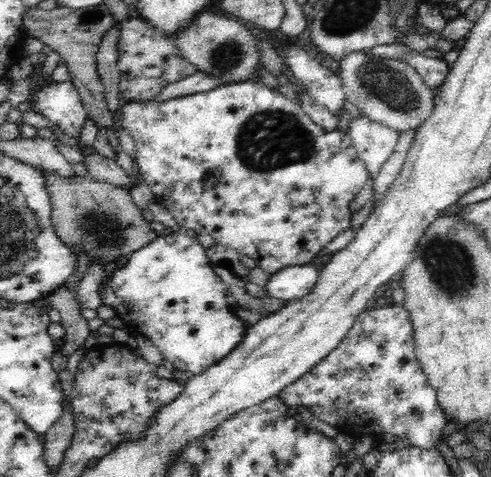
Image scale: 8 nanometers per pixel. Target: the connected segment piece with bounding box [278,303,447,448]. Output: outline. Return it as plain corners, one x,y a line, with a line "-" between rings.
392,303
384,308
366,309
356,318
352,329
340,344
324,360
310,368
310,372
285,386
278,397
292,412
296,407
304,405
316,418
324,420
340,433
350,435
354,440
392,434
400,438
400,444
408,440
410,447
437,447
447,418
437,406
436,389
432,388
421,368
414,342
414,328
408,310
403,305

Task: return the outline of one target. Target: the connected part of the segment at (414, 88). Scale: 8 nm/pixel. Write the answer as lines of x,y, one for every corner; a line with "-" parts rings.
364,52
358,55
351,55
347,61
340,61
339,75
342,77
344,97
348,102
352,102
361,111
362,116
382,124
382,126
394,129
412,130
417,128
430,116
435,107
435,95
423,78
416,72
414,67
404,61
392,58
382,58
376,56
374,59
370,54

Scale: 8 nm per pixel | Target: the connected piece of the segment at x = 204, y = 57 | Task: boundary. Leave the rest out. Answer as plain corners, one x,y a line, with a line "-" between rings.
202,12
192,20
188,28
180,28
175,33
174,42
180,54
198,71
205,72
221,85
236,84
244,80
256,80
256,64
260,64
260,54
256,46
256,36
238,19
213,12

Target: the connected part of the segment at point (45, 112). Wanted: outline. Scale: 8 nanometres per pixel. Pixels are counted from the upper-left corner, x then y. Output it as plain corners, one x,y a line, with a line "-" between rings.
34,64
34,74
28,76
29,88
32,88
32,110
42,114
44,118
52,121
58,128
64,130
68,136
78,137
86,118
86,109
74,83
46,82
38,88
38,78
42,66

